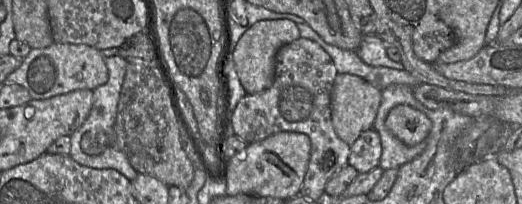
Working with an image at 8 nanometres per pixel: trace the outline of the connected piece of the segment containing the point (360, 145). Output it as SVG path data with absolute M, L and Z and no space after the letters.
M366 130L350 146L348 162L358 173L367 173L379 167L382 154L381 139L377 131Z

